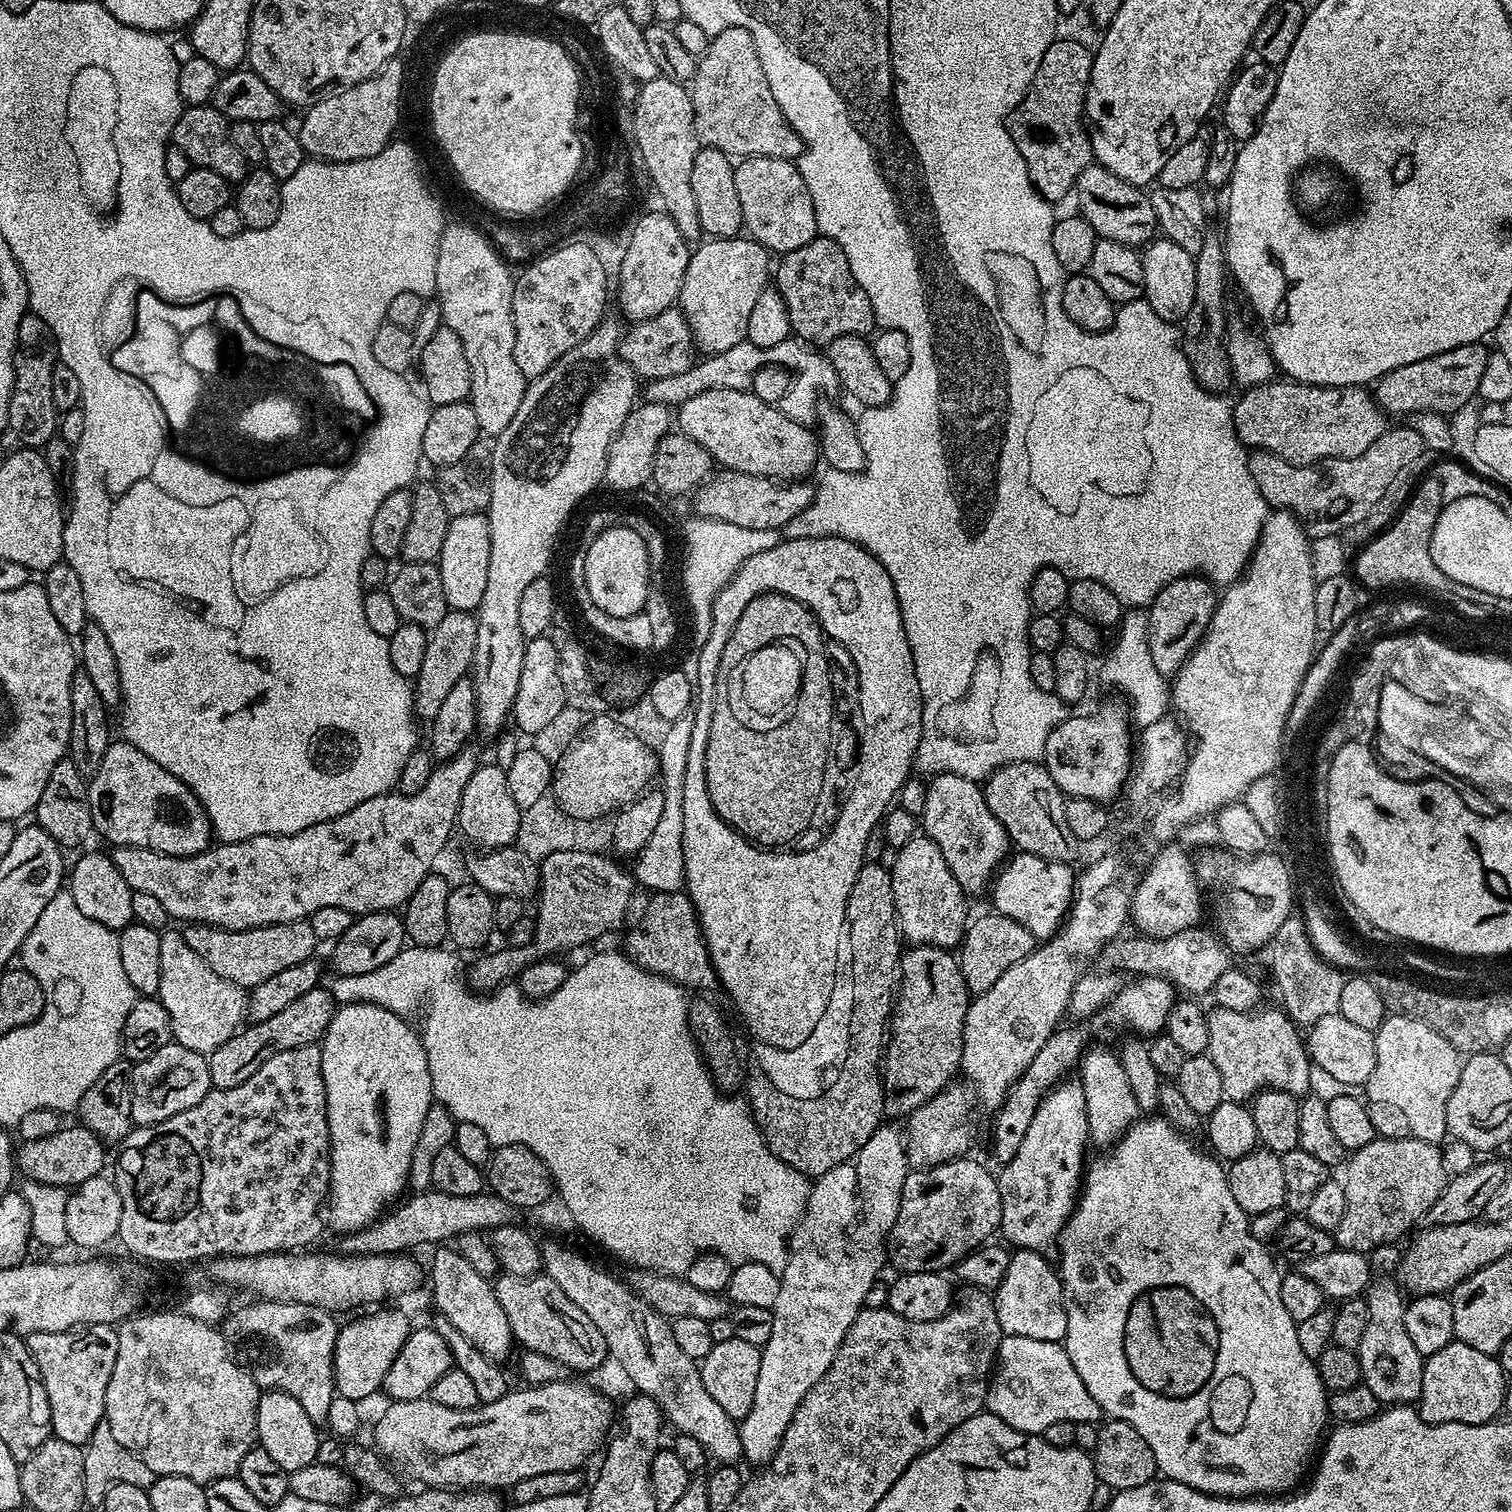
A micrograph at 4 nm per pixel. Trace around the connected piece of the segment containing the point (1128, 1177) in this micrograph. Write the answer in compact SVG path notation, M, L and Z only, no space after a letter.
M1140 1118L1121 1140L1105 1151L1108 1152L1105 1156L1087 1165L1076 1207L1058 1241L1058 1271L1064 1282L1066 1306L1066 1334L1062 1345L1103 1415L1134 1426L1146 1438L1150 1450L1154 1450L1154 1462L1161 1477L1177 1480L1210 1496L1264 1498L1269 1494L1288 1494L1305 1479L1321 1447L1326 1432L1324 1420L1329 1419L1329 1393L1318 1374L1315 1359L1306 1355L1298 1342L1297 1320L1290 1318L1282 1302L1281 1269L1276 1269L1268 1253L1269 1245L1253 1232L1248 1213L1238 1206L1225 1165L1211 1151L1203 1152L1187 1138L1192 1139L1163 1118Z

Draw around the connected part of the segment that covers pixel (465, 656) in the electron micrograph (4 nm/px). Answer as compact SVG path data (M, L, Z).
M450 610L444 615L442 622L430 629L426 642L426 658L422 658L422 670L418 670L414 678L414 712L421 721L424 719L424 722L431 722L452 687L469 675L476 658L477 646L478 622L471 612Z

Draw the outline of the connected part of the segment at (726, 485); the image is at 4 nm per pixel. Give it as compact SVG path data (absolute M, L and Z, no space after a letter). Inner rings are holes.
M720 470L704 481L694 493L697 516L709 516L712 520L734 522L750 530L775 528L782 530L794 514L802 514L810 506L814 495L813 485L808 482L785 482L771 476L755 476L745 472Z

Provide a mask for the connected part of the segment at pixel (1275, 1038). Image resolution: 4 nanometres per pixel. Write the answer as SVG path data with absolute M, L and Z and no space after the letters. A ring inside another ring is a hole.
M1213 1007L1208 1012L1210 1042L1207 1055L1218 1066L1225 1097L1237 1102L1251 1101L1265 1088L1277 1088L1297 1098L1303 1097L1312 1084L1314 1065L1298 1026L1279 1007L1269 1012L1239 1012Z

